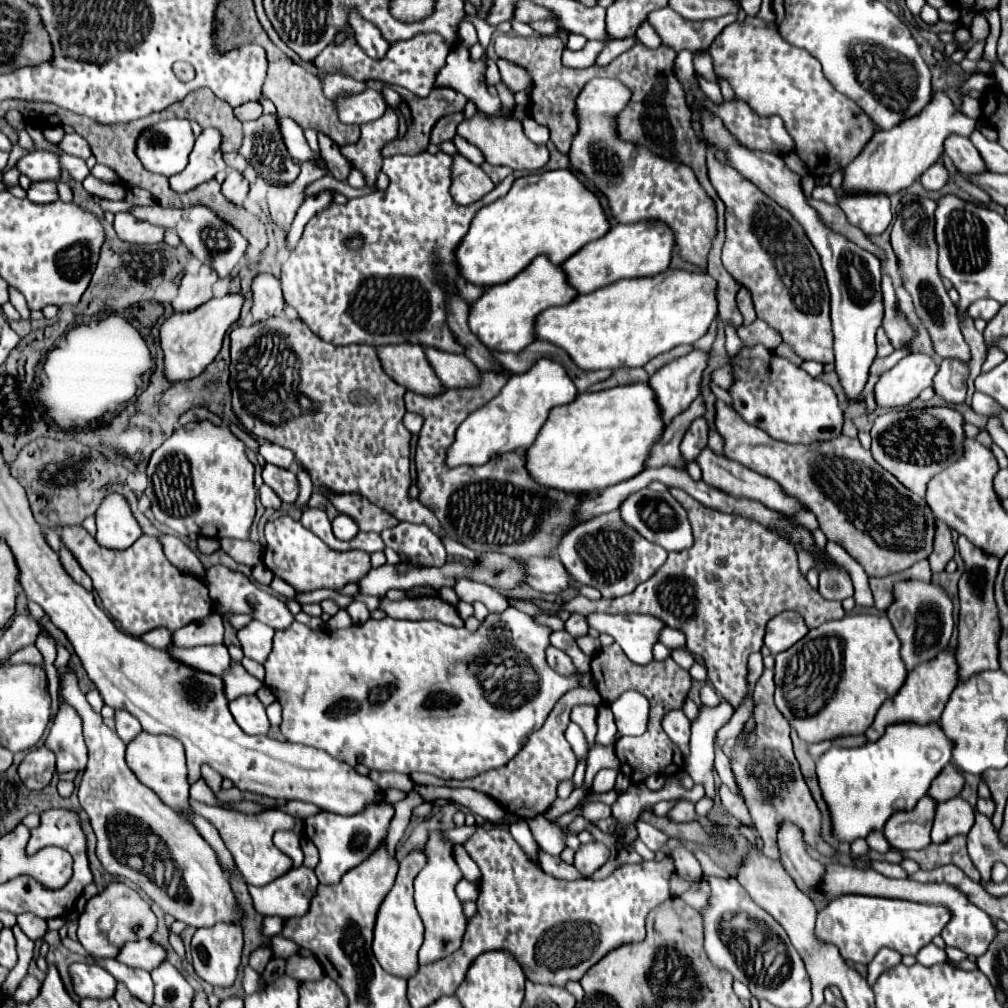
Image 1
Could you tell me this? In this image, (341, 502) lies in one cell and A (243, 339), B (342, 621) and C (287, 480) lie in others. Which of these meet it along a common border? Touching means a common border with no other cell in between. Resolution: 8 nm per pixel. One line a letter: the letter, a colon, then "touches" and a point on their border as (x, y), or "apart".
A: touches (368, 500)
B: apart
C: apart

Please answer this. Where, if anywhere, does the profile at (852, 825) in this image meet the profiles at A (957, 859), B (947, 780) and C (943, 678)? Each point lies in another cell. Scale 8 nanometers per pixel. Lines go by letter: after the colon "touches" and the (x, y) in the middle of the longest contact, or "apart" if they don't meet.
A: apart
B: touches (937, 776)
C: touches (901, 721)

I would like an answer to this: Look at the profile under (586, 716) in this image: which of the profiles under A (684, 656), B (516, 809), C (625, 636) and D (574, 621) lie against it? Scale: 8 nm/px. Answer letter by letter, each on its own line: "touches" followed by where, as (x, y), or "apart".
A: apart
B: touches (578, 705)
C: apart
D: apart

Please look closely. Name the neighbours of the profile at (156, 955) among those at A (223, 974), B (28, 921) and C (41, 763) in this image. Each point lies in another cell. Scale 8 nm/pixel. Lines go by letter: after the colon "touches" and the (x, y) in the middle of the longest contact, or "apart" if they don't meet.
A: apart
B: apart
C: apart

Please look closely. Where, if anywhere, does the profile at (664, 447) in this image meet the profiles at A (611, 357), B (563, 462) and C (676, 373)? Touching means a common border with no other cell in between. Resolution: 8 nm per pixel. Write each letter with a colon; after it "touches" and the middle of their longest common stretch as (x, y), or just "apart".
A: apart
B: touches (654, 445)
C: touches (683, 410)

